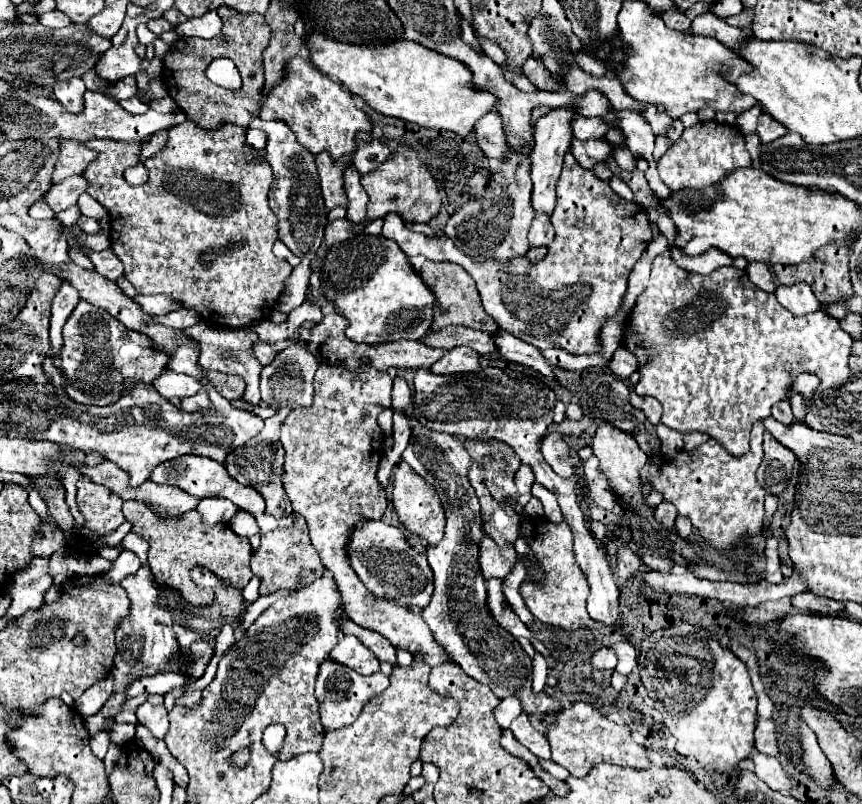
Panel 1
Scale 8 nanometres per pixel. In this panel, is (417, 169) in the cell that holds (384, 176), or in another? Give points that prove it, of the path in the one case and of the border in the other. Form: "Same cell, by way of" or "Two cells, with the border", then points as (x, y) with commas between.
Same cell, by way of (400, 173)

